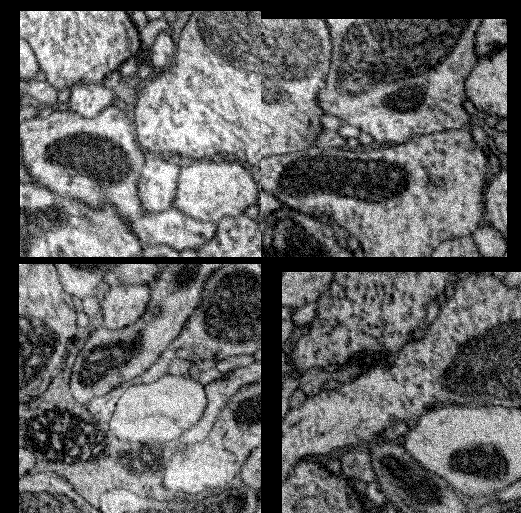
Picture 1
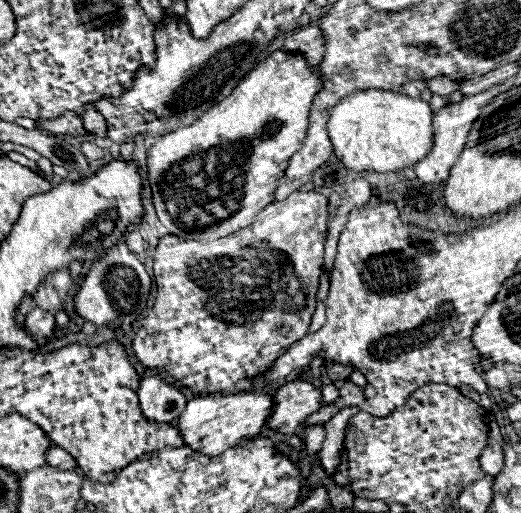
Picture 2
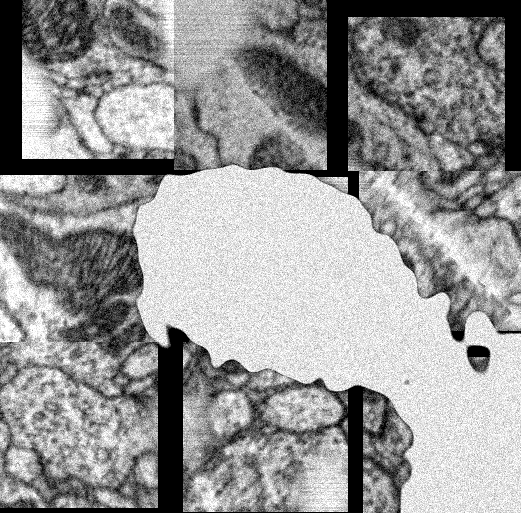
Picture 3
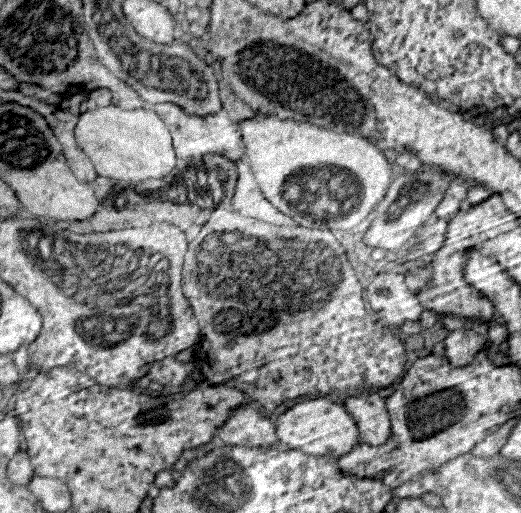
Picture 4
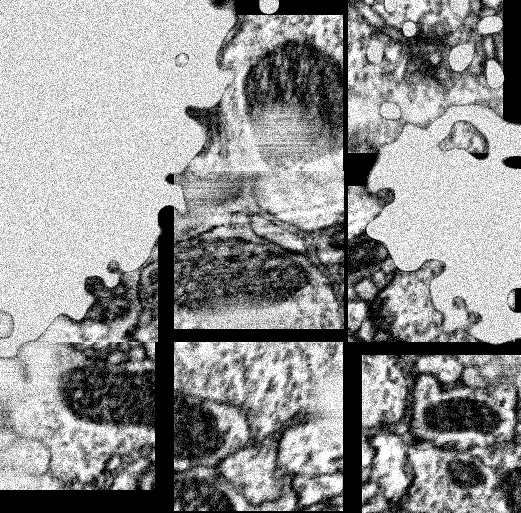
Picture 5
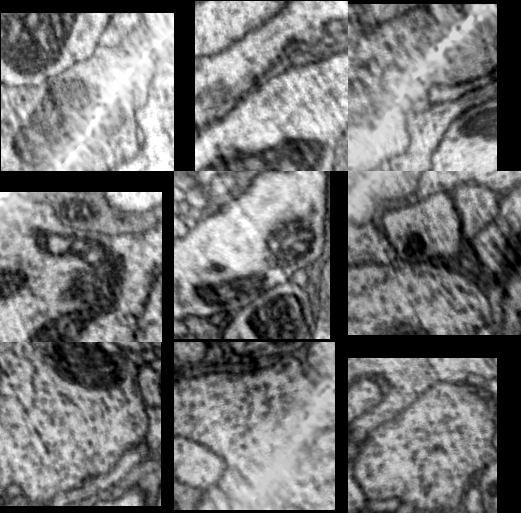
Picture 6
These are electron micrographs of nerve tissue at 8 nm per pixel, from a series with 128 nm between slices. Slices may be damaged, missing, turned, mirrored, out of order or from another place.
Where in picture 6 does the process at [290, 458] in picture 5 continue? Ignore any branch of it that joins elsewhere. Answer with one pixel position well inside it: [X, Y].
[436, 226]

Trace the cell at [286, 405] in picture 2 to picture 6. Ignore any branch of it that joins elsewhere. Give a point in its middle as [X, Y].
[477, 204]

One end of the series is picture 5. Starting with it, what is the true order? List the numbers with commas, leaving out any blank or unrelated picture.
5, 1, 4, 3, 2, 6

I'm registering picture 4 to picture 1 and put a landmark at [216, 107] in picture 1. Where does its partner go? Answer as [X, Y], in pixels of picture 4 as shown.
[321, 353]

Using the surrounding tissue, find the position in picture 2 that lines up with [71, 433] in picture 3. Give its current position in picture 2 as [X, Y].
[418, 455]

